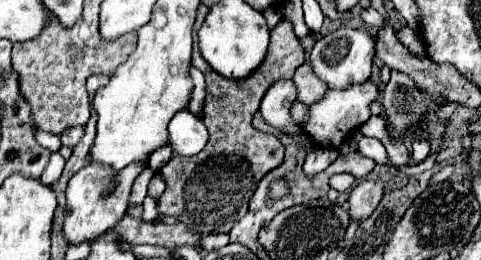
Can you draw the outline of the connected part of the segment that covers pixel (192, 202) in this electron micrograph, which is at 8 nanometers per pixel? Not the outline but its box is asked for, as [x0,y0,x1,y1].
[157,19,305,235]

